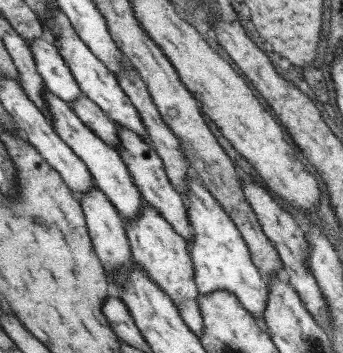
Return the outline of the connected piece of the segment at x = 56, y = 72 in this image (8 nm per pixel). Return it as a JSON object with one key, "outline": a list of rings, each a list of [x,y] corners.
{"outline":[[[46,37],[32,40],[28,44],[45,88],[73,106],[73,102],[79,99],[83,92],[56,46]]]}

